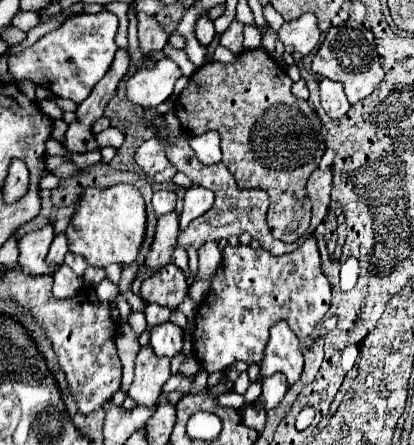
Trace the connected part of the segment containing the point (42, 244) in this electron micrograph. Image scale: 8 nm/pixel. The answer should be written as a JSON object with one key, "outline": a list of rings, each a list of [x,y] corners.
{"outline":[[[52,224],[44,226],[42,230],[30,232],[22,240],[18,240],[18,248],[20,248],[18,262],[26,274],[52,276],[56,272],[56,268],[52,268],[52,264],[46,262],[46,254],[48,254],[52,240],[54,240],[54,226]]]}

